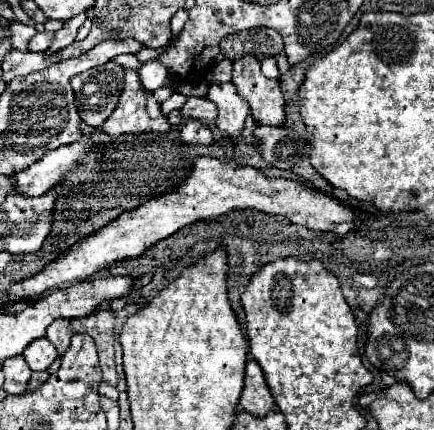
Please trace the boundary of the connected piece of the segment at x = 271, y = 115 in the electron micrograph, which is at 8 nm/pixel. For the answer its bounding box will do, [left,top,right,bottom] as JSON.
[233,55,285,125]

